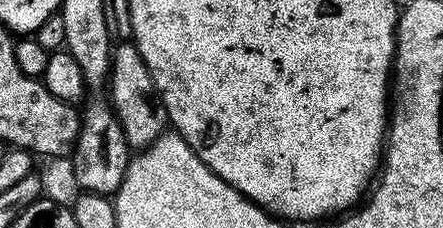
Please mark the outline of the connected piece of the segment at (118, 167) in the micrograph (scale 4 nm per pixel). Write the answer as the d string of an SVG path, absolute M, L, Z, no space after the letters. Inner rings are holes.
M105 100L91 103L86 110L83 110L81 131L71 155L75 180L80 189L90 194L116 195L129 167L130 157L131 147L123 136L119 120L113 114L112 105Z

